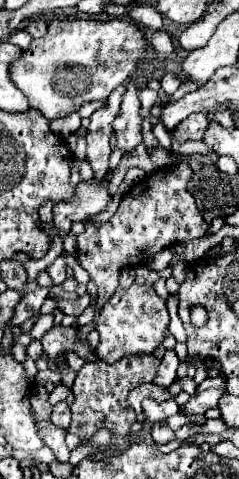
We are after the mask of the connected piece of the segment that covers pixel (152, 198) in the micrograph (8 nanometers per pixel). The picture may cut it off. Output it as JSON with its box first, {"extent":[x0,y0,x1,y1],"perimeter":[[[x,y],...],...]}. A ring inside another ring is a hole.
{"extent":[76,161,208,315],"perimeter":[[[180,161],[168,165],[132,185],[118,207],[118,211],[106,223],[92,223],[86,225],[86,231],[78,235],[78,251],[76,259],[82,269],[88,271],[90,279],[98,287],[98,301],[96,301],[96,315],[104,301],[112,297],[118,287],[118,273],[124,267],[146,263],[158,251],[178,243],[178,241],[192,241],[202,237],[208,229],[194,197],[188,193],[186,185],[192,179],[192,169],[188,163]]]}

